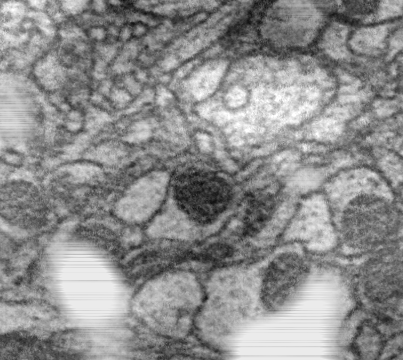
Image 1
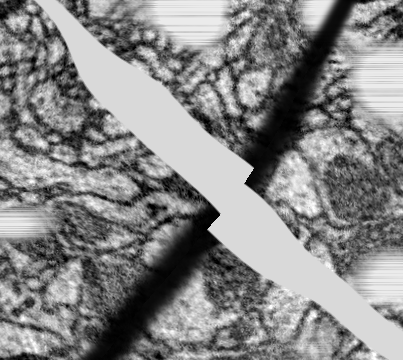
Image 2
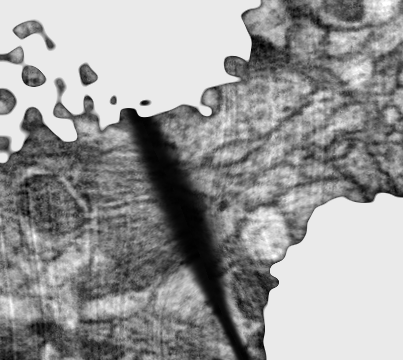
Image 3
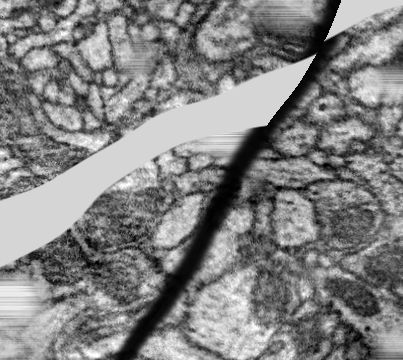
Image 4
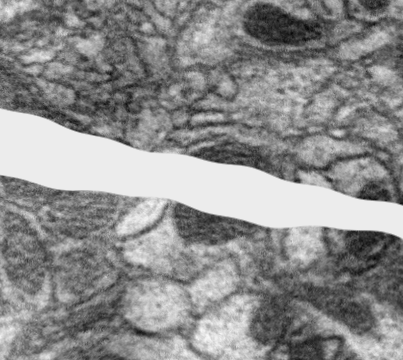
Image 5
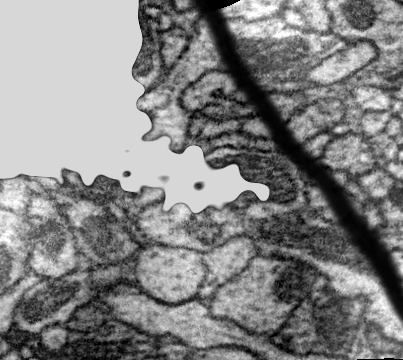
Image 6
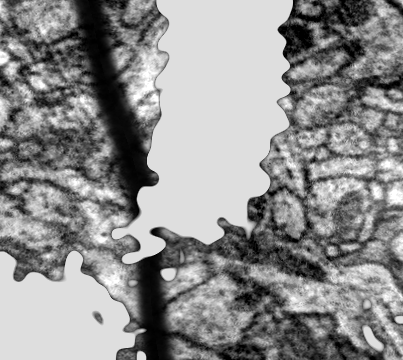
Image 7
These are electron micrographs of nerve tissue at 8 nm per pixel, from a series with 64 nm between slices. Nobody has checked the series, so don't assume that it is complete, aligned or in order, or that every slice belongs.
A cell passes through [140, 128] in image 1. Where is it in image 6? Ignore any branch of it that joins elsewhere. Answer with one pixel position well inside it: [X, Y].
[215, 84]

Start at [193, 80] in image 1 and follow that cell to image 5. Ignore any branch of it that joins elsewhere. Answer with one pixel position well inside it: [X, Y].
[226, 88]

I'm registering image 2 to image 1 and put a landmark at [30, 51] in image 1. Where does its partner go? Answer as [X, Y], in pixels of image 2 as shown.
[33, 73]

